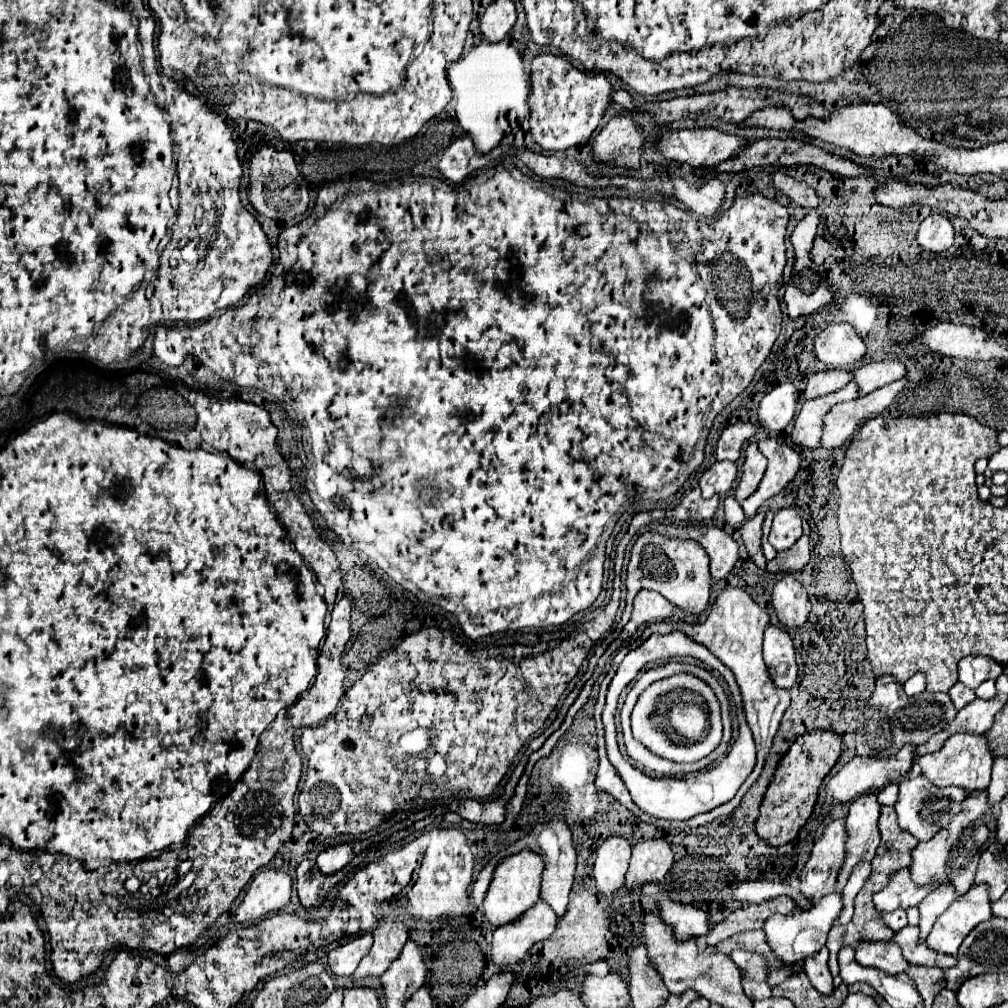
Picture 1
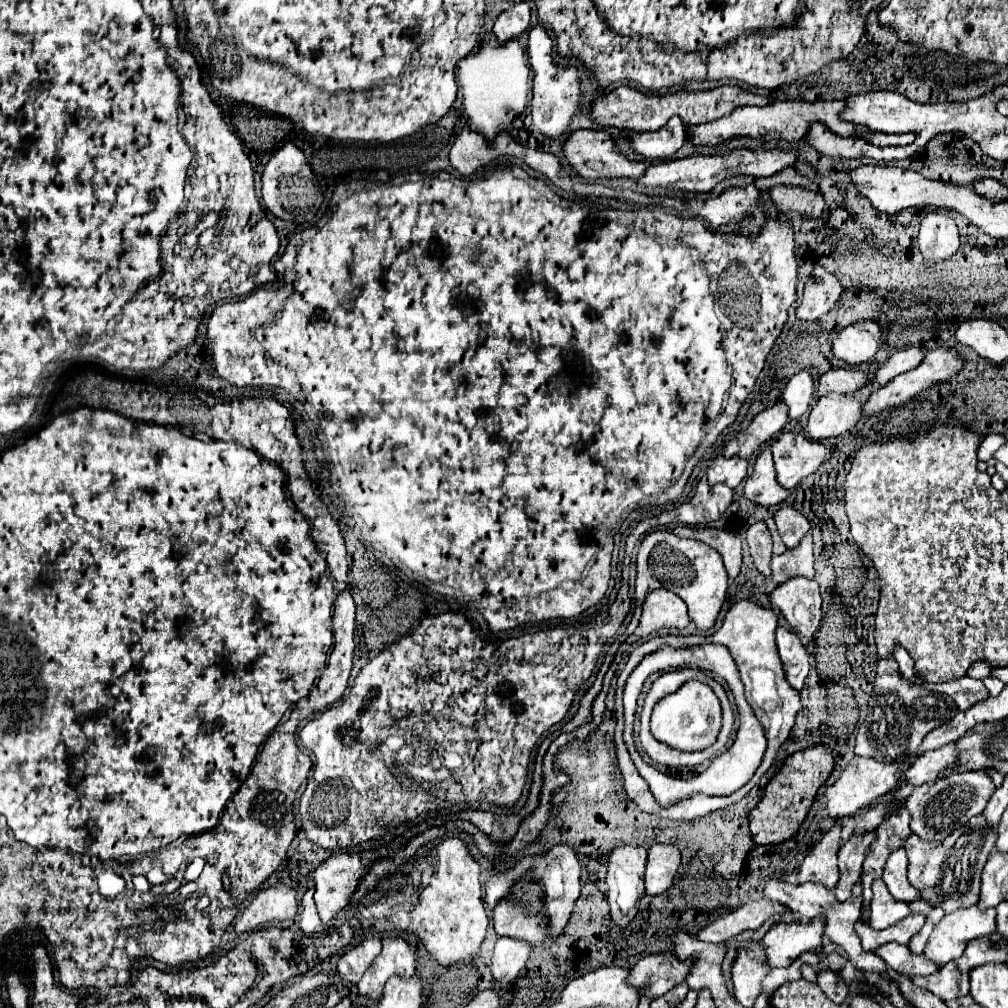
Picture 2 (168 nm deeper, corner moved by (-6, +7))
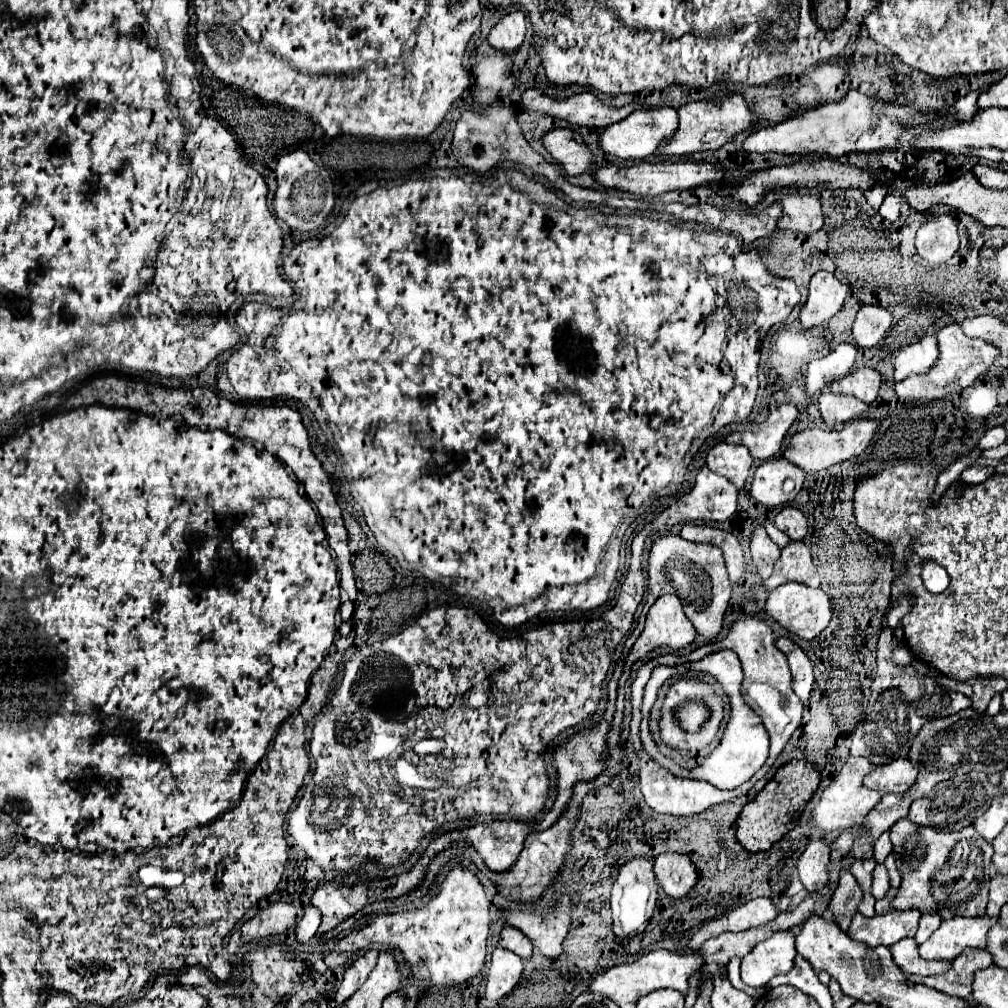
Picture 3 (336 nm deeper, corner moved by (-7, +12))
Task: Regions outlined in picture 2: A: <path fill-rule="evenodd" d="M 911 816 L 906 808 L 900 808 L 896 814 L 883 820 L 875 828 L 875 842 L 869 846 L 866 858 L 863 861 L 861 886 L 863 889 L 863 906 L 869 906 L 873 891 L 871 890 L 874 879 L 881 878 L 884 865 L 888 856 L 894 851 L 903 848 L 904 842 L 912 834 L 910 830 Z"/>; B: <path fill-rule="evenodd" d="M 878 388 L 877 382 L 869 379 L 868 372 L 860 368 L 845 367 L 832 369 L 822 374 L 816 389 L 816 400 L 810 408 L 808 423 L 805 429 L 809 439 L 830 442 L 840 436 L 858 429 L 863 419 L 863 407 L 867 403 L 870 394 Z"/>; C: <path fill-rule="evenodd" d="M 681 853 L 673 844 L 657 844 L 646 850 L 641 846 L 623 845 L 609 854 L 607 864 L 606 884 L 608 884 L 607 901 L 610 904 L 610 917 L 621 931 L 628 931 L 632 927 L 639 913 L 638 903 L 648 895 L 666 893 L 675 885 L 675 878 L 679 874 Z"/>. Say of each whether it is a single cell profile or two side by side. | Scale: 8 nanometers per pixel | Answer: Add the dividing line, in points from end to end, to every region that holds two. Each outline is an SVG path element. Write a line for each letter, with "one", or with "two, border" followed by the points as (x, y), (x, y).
A: one
B: two, border (872, 380), (851, 393), (831, 391), (816, 397)
C: two, border (649, 850), (644, 869), (644, 887), (646, 892)

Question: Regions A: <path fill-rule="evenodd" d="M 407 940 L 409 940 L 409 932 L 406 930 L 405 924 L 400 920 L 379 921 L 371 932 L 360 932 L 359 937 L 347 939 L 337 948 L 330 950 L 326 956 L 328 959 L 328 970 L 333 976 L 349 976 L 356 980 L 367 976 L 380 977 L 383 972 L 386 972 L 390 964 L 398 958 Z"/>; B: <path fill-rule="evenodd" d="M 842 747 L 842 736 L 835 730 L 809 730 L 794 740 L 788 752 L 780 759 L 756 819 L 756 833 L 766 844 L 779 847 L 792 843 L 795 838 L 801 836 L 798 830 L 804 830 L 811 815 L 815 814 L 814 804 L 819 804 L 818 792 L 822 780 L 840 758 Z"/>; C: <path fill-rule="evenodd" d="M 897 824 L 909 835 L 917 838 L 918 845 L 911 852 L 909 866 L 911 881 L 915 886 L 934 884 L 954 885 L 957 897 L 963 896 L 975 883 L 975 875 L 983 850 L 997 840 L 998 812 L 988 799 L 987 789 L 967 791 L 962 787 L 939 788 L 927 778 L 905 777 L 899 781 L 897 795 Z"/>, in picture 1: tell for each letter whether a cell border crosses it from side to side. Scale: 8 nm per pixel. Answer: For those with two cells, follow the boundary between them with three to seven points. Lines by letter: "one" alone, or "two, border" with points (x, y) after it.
A: two, border (371, 932), (371, 946), (357, 964), (351, 974), (352, 976)
B: one
C: two, border (967, 791), (961, 800), (960, 809), (950, 821), (929, 840), (919, 841)

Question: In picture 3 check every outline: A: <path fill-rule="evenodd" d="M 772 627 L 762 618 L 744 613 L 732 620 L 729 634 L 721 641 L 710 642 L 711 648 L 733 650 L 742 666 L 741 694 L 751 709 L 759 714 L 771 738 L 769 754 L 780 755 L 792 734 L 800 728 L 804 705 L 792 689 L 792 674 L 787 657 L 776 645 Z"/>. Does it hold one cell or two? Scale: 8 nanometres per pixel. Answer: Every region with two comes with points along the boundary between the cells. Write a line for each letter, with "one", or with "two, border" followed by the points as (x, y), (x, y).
A: one

